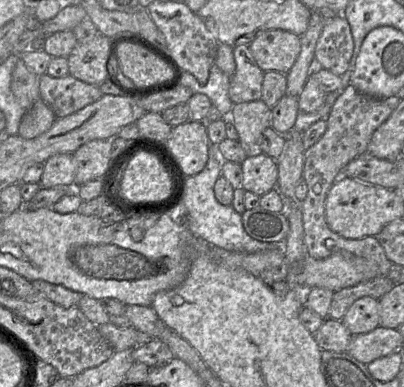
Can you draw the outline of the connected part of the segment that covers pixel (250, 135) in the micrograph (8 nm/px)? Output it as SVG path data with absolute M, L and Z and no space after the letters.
M261 99L257 101L234 104L230 119L238 133L238 141L247 156L263 153L261 135L271 126L271 108Z

